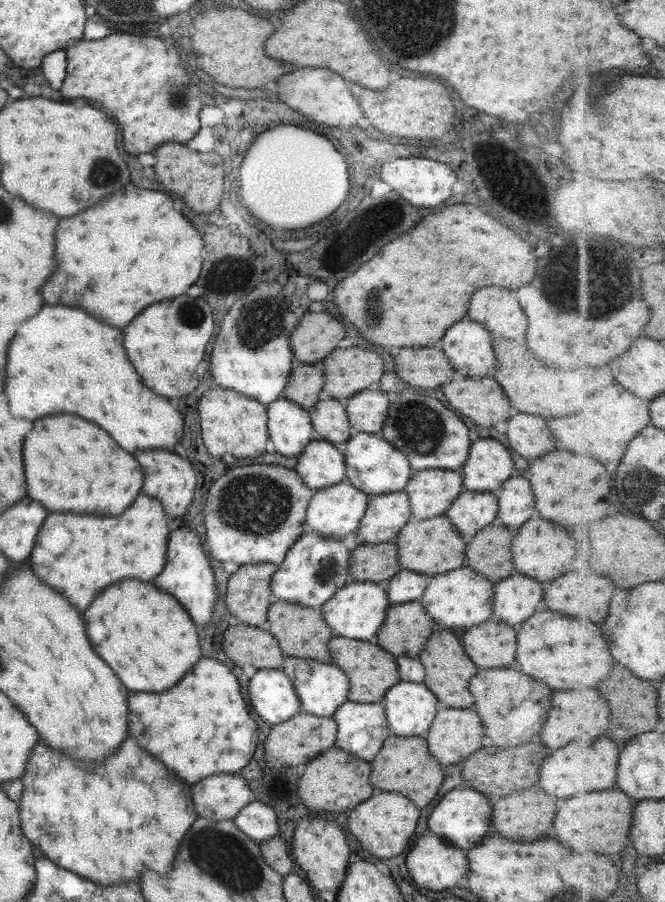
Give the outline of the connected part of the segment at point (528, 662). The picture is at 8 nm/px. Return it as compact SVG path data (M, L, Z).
M555 612L531 614L529 620L519 626L515 660L515 666L519 664L523 674L533 676L555 690L593 688L609 676L615 664L609 644L593 622L573 620Z

